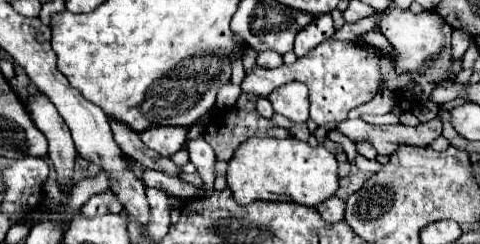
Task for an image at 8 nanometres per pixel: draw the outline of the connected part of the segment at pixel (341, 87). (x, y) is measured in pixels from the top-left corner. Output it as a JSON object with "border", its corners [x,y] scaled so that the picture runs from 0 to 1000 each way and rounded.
{"border":[[[690,164],[665,180],[656,205],[648,205],[640,230],[619,238],[615,262],[598,270],[590,262],[585,279],[552,287],[531,270],[519,303],[510,303],[510,328],[502,344],[502,369],[515,385],[535,385],[535,393],[560,393],[573,361],[602,344],[602,336],[627,336],[644,361],[644,475],[669,516],[685,500],[710,500],[723,484],[723,459],[731,443],[744,443],[748,426],[769,418],[798,352],[798,311],[794,311],[794,254],[798,221],[790,197],[781,197],[769,172],[710,172],[710,164]]]}

